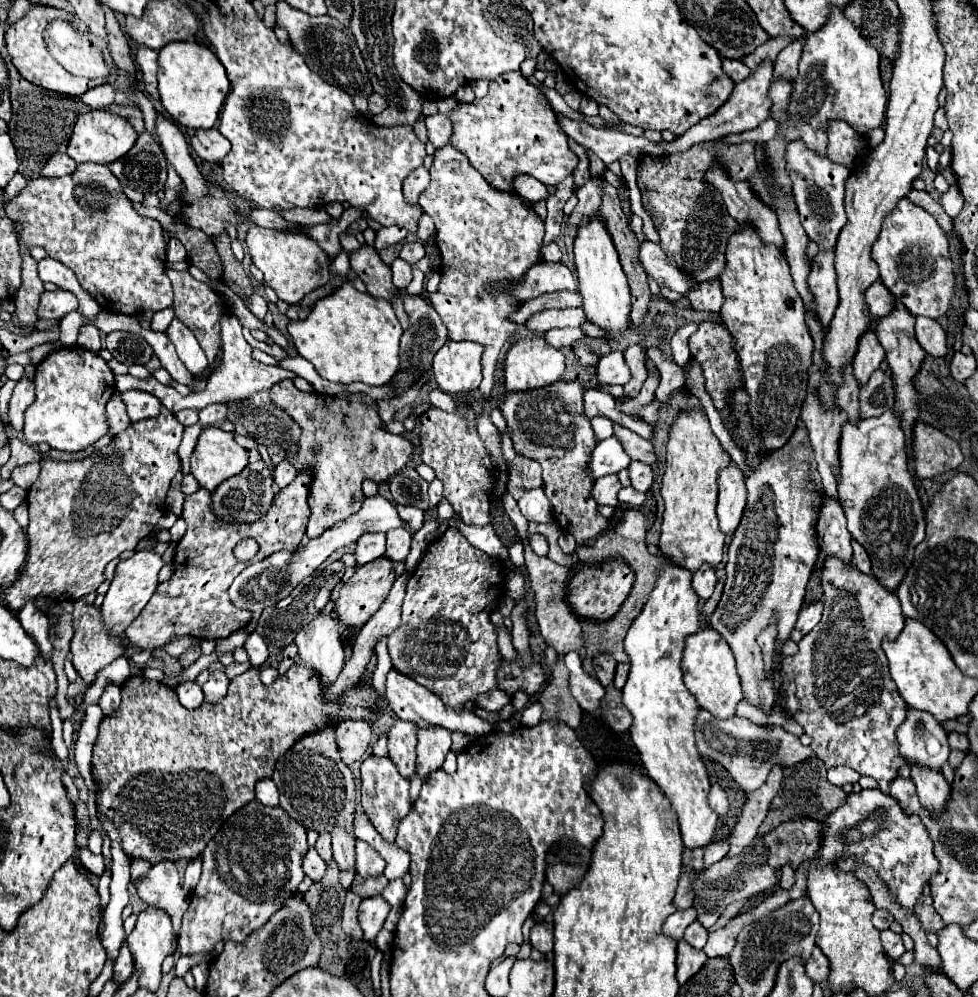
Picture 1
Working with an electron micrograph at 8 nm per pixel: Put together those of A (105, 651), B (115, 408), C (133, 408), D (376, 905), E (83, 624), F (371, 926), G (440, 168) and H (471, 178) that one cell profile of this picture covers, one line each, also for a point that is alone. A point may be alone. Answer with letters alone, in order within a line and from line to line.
A E
B
C
D F
G H

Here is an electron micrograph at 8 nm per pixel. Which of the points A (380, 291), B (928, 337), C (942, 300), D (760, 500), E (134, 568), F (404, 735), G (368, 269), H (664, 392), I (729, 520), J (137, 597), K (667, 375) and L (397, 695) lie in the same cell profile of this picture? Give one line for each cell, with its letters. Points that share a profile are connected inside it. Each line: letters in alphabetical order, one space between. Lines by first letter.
A G
B
C
D
E J
F
H K
I
L

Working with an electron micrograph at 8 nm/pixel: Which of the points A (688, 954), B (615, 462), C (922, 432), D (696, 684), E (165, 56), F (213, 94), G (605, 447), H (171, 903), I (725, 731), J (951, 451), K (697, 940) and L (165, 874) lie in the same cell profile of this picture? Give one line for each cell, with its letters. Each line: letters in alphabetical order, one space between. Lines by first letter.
A
B G
C J
D
E F
H L
I
K

